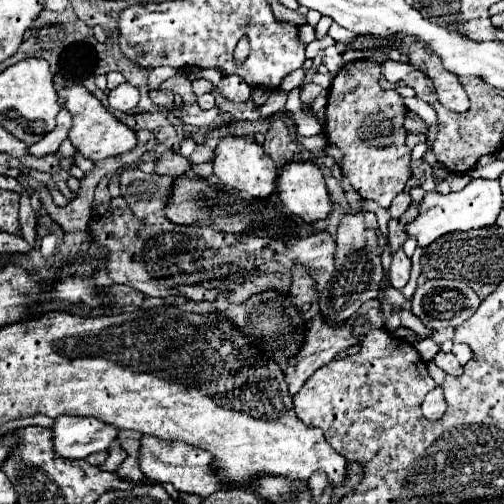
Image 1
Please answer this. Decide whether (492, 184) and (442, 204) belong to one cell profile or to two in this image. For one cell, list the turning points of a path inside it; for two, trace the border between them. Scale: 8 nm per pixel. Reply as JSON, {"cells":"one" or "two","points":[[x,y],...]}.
{"cells":"one","points":[[463,198]]}

